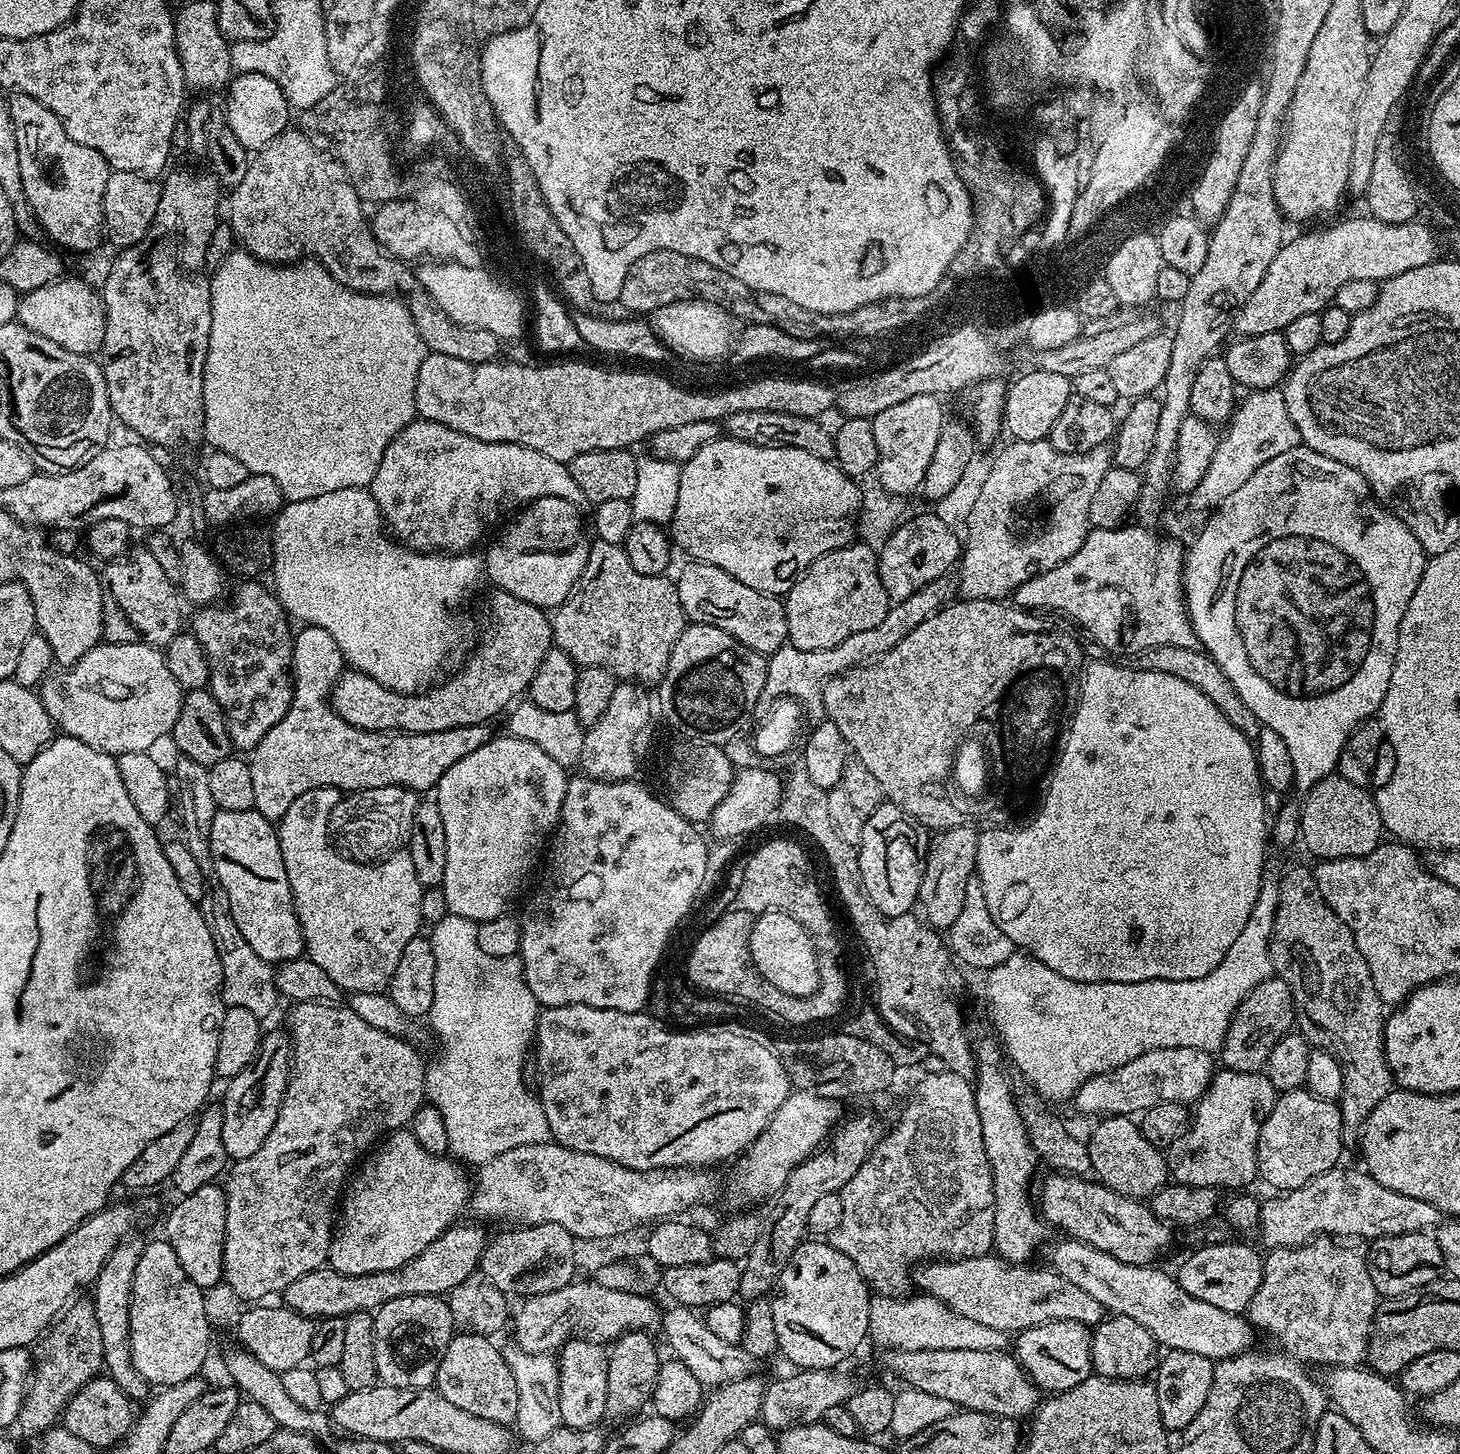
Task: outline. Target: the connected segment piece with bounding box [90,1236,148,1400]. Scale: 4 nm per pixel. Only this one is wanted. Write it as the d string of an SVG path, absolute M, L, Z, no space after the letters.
M126 1238L111 1252L99 1271L98 1278L92 1285L91 1301L94 1306L95 1318L101 1329L102 1348L104 1354L105 1371L109 1379L113 1380L120 1389L132 1400L145 1399L148 1390L147 1381L133 1368L129 1346L129 1304L132 1301L134 1274L137 1272L138 1260L144 1248L143 1239Z

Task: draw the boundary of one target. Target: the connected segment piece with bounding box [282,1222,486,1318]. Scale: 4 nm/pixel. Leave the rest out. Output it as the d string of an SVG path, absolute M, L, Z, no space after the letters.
M457 1222L446 1229L437 1240L430 1242L430 1246L426 1246L426 1250L418 1254L418 1258L410 1258L410 1262L406 1262L406 1266L398 1266L398 1270L361 1276L338 1274L338 1270L327 1266L310 1270L310 1274L294 1278L294 1282L284 1288L282 1304L303 1316L323 1318L345 1317L351 1312L372 1312L386 1302L394 1302L394 1298L443 1297L479 1269L485 1243L486 1235L484 1236L478 1225Z

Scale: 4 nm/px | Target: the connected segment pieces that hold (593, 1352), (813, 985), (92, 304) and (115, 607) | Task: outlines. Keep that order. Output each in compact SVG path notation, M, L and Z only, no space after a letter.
M583 1338L567 1340L559 1349L558 1410L560 1423L566 1428L595 1428L606 1416L606 1374L609 1349L603 1343Z
M762 912L752 921L750 954L758 974L783 994L808 996L818 990L818 958L810 934L790 914Z
M61 278L46 286L38 286L38 290L23 293L16 306L16 320L26 326L26 330L34 330L34 334L42 334L42 338L50 338L50 342L58 342L62 350L92 356L104 346L104 301L101 293L97 289L95 292L86 281L68 279Z
M147 550L133 551L132 564L125 562L108 562L103 565L99 573L104 594L104 640L114 644L150 644L163 646L182 631L180 624L180 604L182 596L177 585L170 578L166 578L166 570L158 566L154 554Z

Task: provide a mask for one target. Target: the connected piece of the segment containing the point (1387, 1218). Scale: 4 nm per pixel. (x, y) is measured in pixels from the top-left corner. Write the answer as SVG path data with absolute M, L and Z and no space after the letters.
M1337 1166L1326 1170L1326 1174L1318 1174L1306 1186L1293 1192L1273 1195L1273 1200L1264 1200L1260 1205L1260 1225L1258 1236L1268 1243L1269 1249L1299 1248L1310 1240L1317 1238L1352 1238L1361 1236L1364 1242L1371 1242L1380 1236L1397 1236L1407 1232L1428 1232L1441 1223L1442 1214L1430 1202L1421 1202L1418 1198L1406 1198L1406 1194L1398 1194L1398 1190L1386 1190L1382 1182L1378 1182L1367 1171L1356 1168Z

